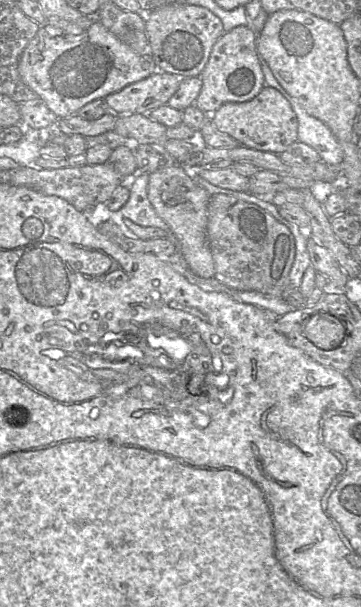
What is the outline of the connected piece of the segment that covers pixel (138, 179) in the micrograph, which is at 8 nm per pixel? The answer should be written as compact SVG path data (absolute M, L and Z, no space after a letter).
M138 173L135 176L124 178L123 186L129 187L130 196L126 204L120 209L125 219L144 227L157 227L166 232L166 235L178 251L178 241L171 233L169 225L161 219L151 205L147 189L149 174Z

